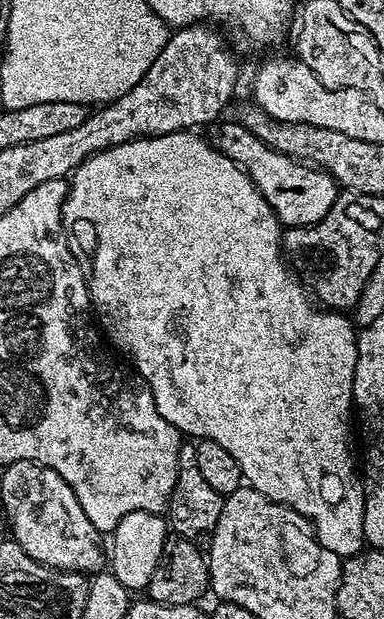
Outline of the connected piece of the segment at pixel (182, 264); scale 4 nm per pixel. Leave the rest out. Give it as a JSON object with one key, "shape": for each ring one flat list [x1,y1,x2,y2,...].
{"shape":[[198,134,149,136,148,138,144,138,132,144,121,144,109,152,98,152,95,156,91,156,90,159,82,164,81,168,73,172,72,179,69,181,66,190,66,201,62,207,62,222,68,246,72,250,74,260,80,266,80,270,86,279,90,303,93,311,96,313,97,323,104,329,105,339,109,341,109,343,111,340,116,347,123,348,123,350,130,355,131,361,129,360,129,363,133,365,138,375,142,377,145,384,152,390,152,398,156,402,156,410,160,410,160,414,164,414,164,418,168,418,168,422,172,422,172,426,176,426,179,432,185,434,187,437,194,436,190,438,220,442,220,446,224,446,228,450,228,454,232,454,232,458,236,458,236,462,242,471,243,481,248,482,249,487,257,488,260,494,264,494,272,502,288,504,292,510,296,510,304,518,308,518,310,520,310,525,314,528,314,537,328,550,332,550,339,554,353,554,363,551,362,505,364,503,364,497,362,495,362,482,361,479,356,478,356,452,353,452,350,448,346,448,346,423,352,420,352,409,354,408,354,353,356,351,356,332,353,327,350,327,351,329,346,328,346,320,342,317,345,315,343,315,341,311,317,310,318,312,314,312,315,305,313,303,310,303,311,305,306,304,306,296,308,300,307,289,300,286,297,279,292,278,291,269,287,267,282,257,283,225,276,222,274,211,266,207,264,194,260,194,258,192,258,187,250,183,250,180,244,175,242,169,228,160,223,152,212,150,212,148,210,152,209,146,202,144,202,140,198,137]]}

